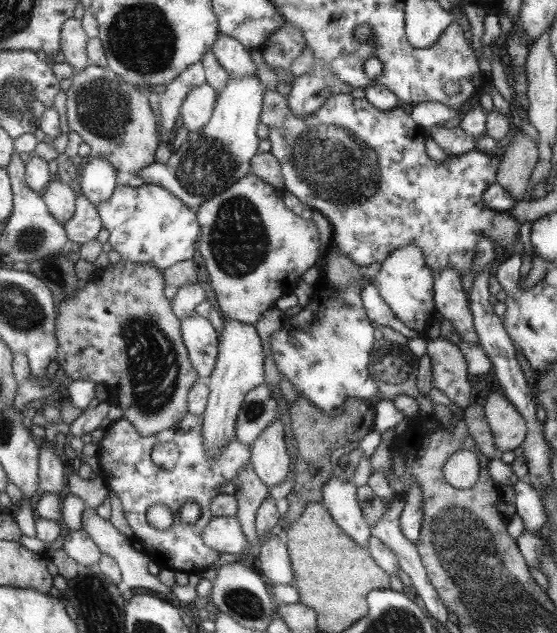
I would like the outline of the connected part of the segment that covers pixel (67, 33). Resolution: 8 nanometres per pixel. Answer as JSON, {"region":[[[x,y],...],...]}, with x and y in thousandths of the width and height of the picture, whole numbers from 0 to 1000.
{"region":[[[124,28],[113,38],[110,51],[110,79],[117,96],[131,106],[135,114],[158,107],[163,98],[156,95],[156,54],[149,51],[149,32]]]}

